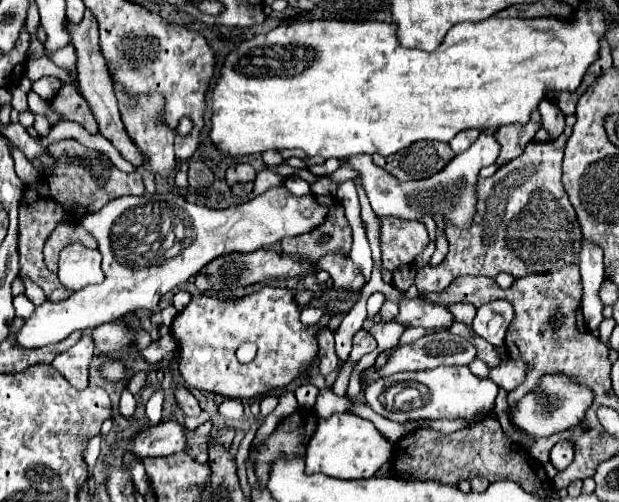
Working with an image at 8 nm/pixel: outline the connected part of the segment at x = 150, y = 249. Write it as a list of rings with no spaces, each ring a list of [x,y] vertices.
[[[283,186],[269,188],[265,194],[243,202],[239,206],[231,206],[225,210],[213,210],[201,204],[187,202],[179,194],[143,194],[143,196],[125,196],[109,202],[105,208],[93,214],[85,214],[81,224],[93,238],[97,238],[99,252],[103,256],[103,272],[105,280],[95,286],[85,286],[79,292],[71,294],[61,302],[45,302],[37,306],[33,316],[25,322],[25,326],[17,334],[17,346],[21,348],[39,348],[47,344],[57,344],[65,340],[75,330],[93,330],[93,326],[101,326],[105,322],[113,322],[127,312],[133,310],[157,310],[157,302],[171,290],[181,288],[189,278],[197,276],[203,266],[211,260],[225,254],[249,254],[259,248],[269,248],[281,242],[287,236],[299,236],[325,220],[325,208],[315,202],[313,194],[293,196]]]

